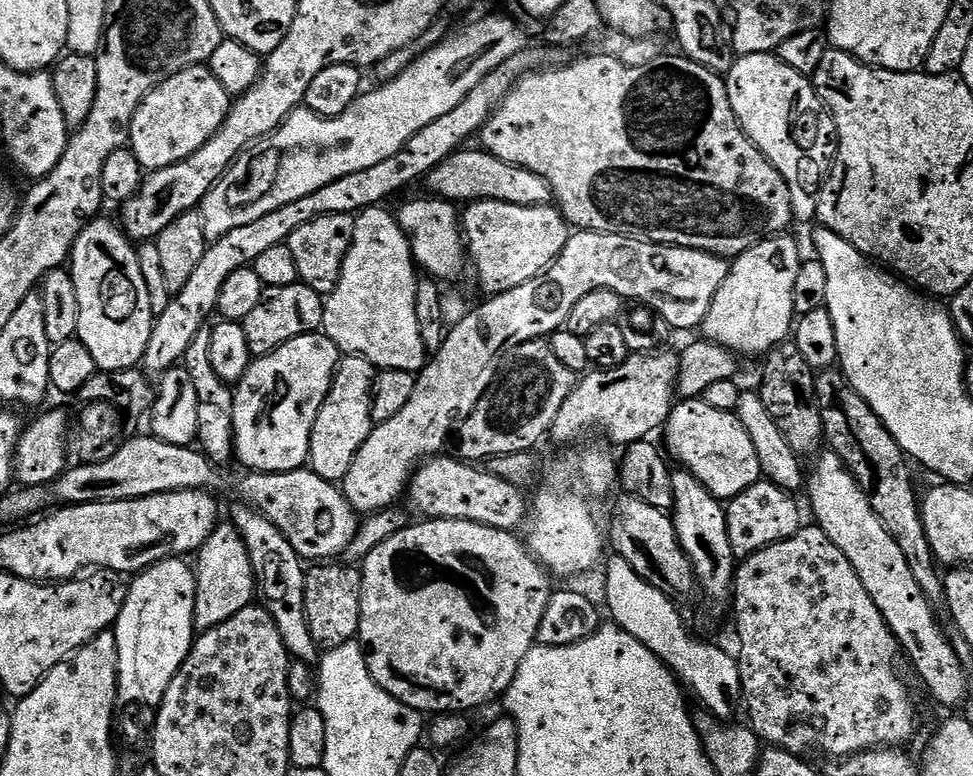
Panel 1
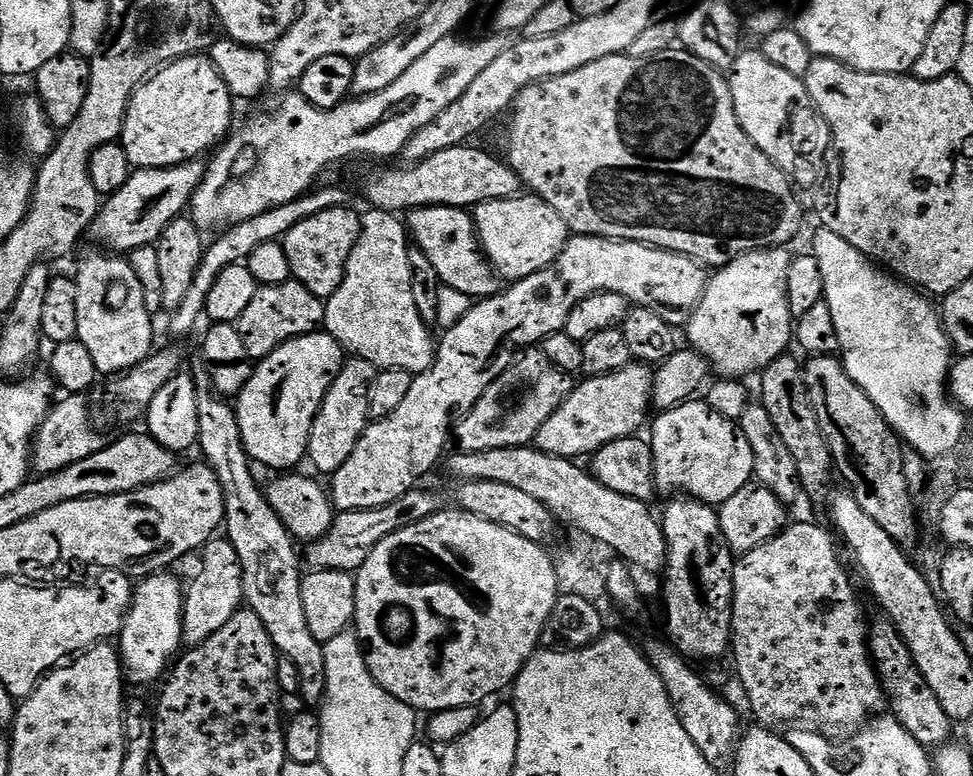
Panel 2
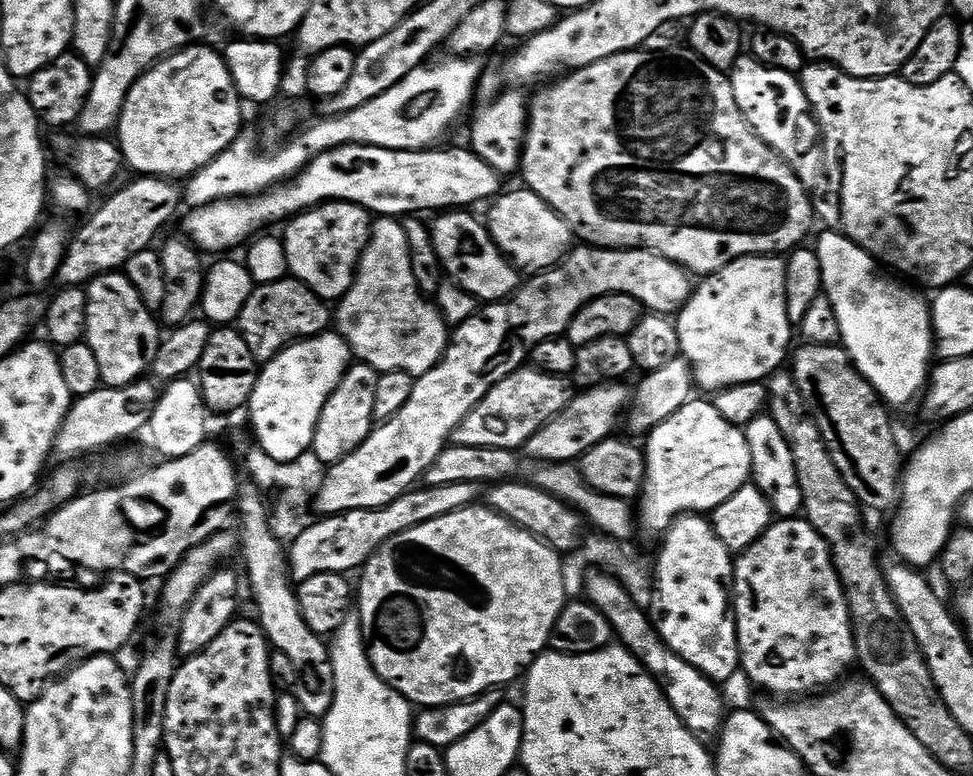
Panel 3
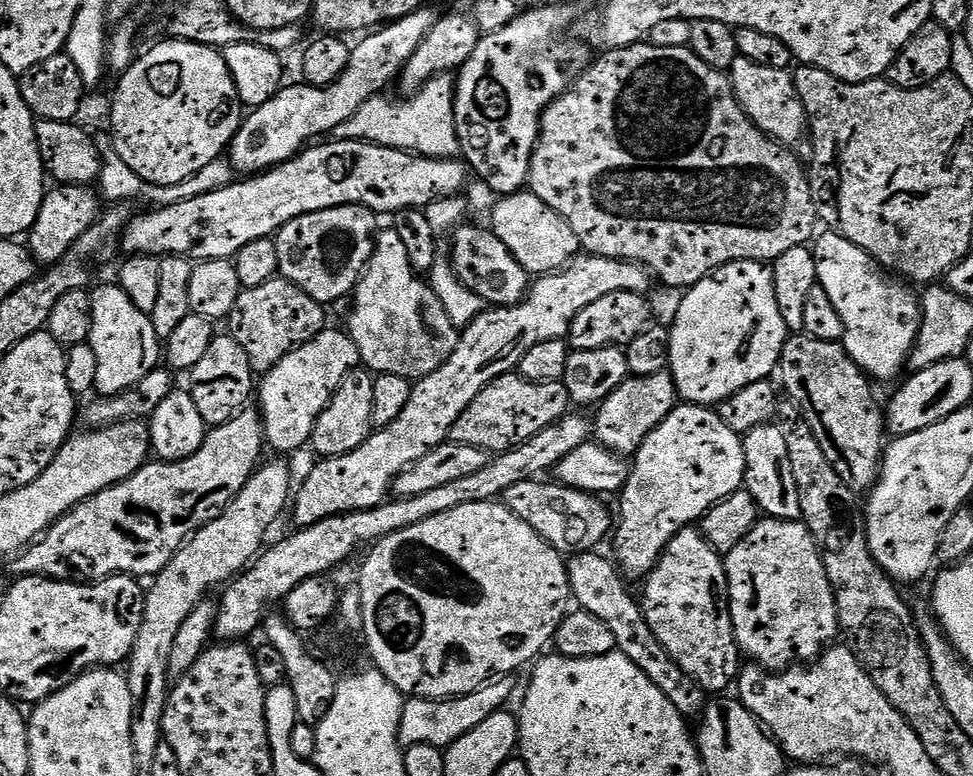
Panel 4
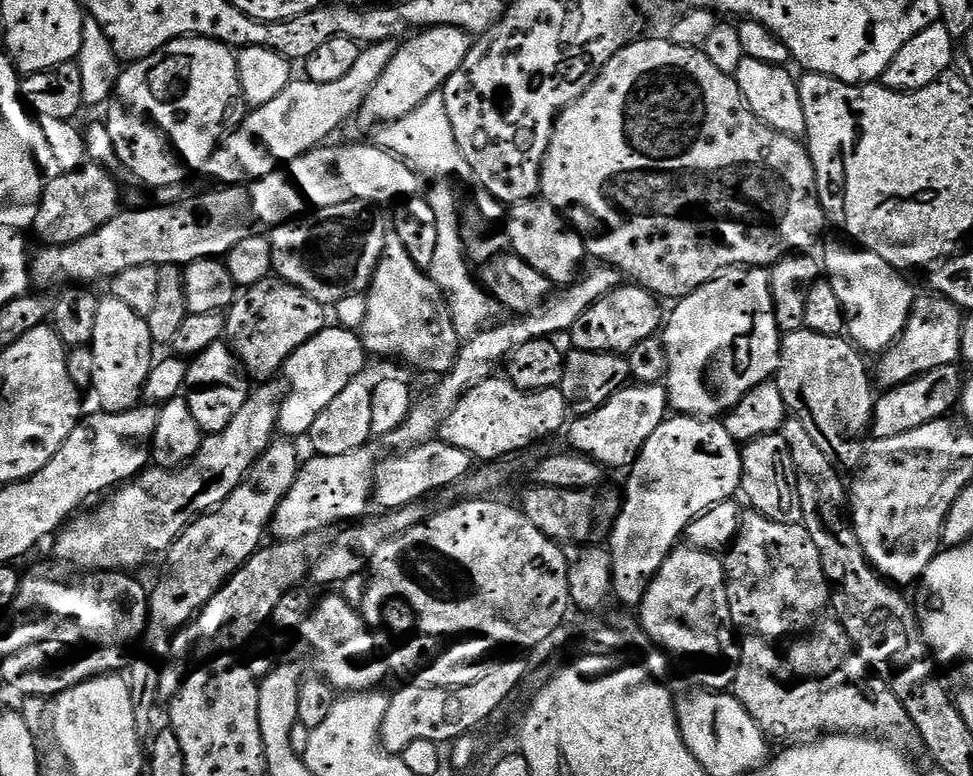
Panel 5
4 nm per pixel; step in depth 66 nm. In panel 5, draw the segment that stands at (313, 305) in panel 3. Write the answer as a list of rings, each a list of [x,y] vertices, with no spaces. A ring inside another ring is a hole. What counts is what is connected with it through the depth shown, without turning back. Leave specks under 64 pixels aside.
[[[269,278],[243,289],[226,312],[226,340],[241,368],[253,381],[272,382],[281,375],[287,360],[314,334],[326,326],[325,305],[298,286]]]

